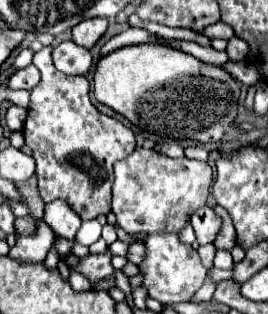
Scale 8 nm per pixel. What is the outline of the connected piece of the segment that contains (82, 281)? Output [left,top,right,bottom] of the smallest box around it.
[68,272,91,292]

